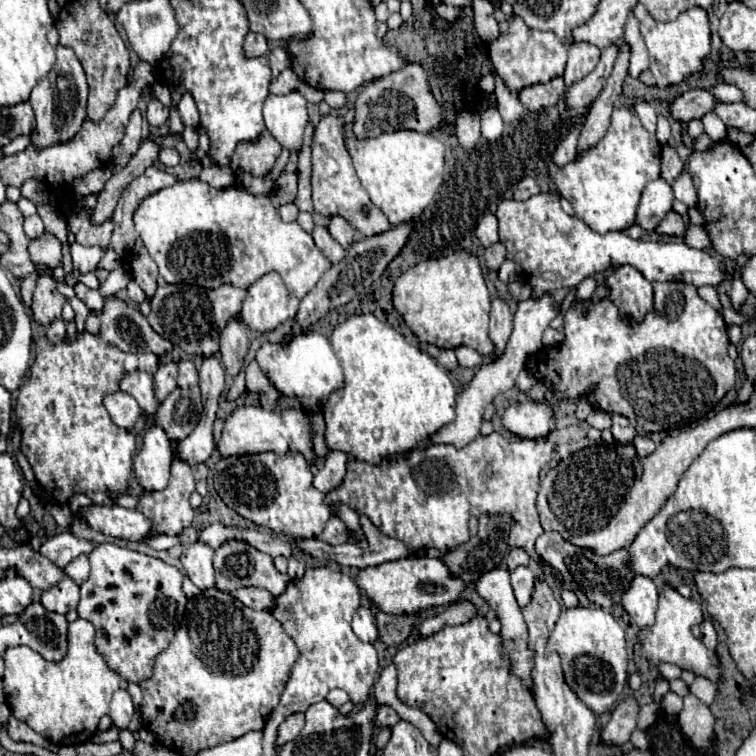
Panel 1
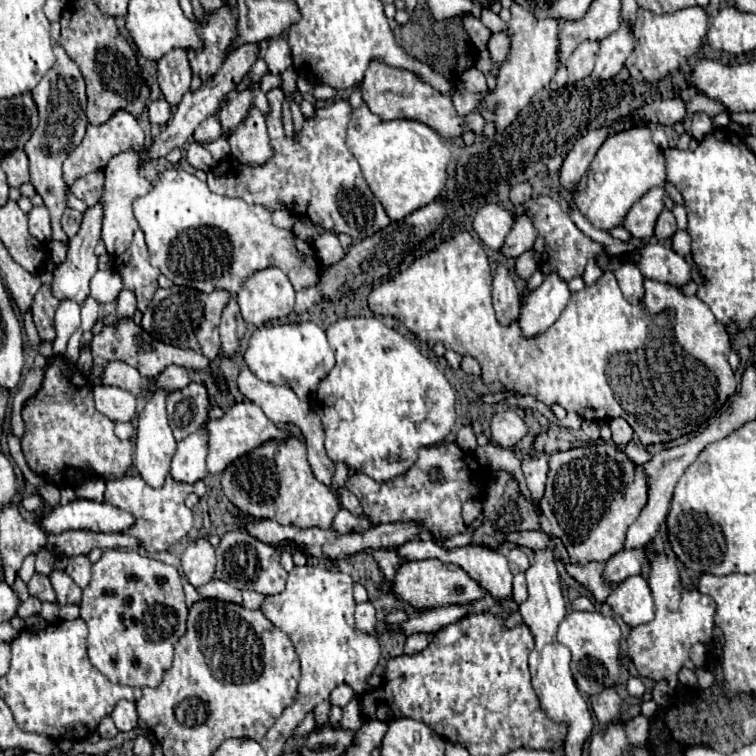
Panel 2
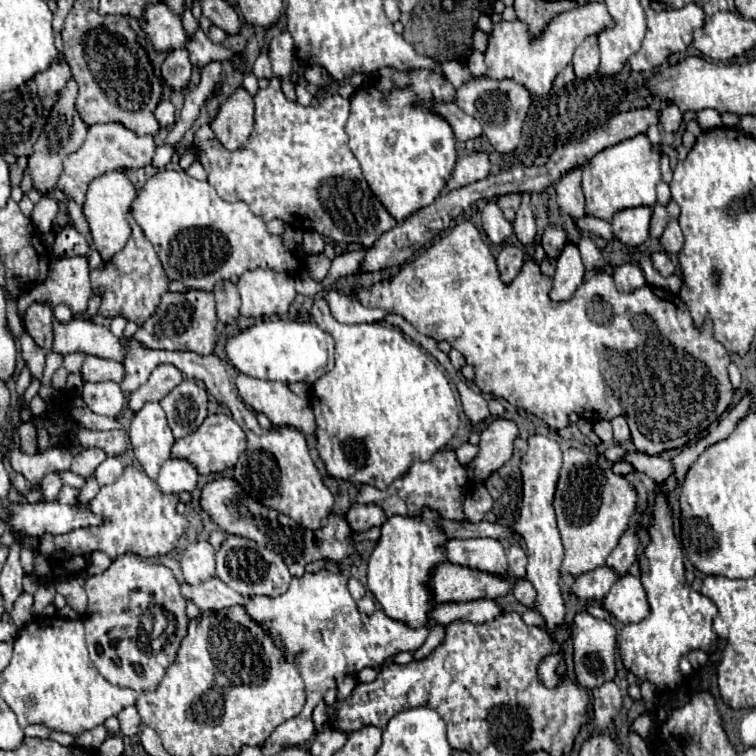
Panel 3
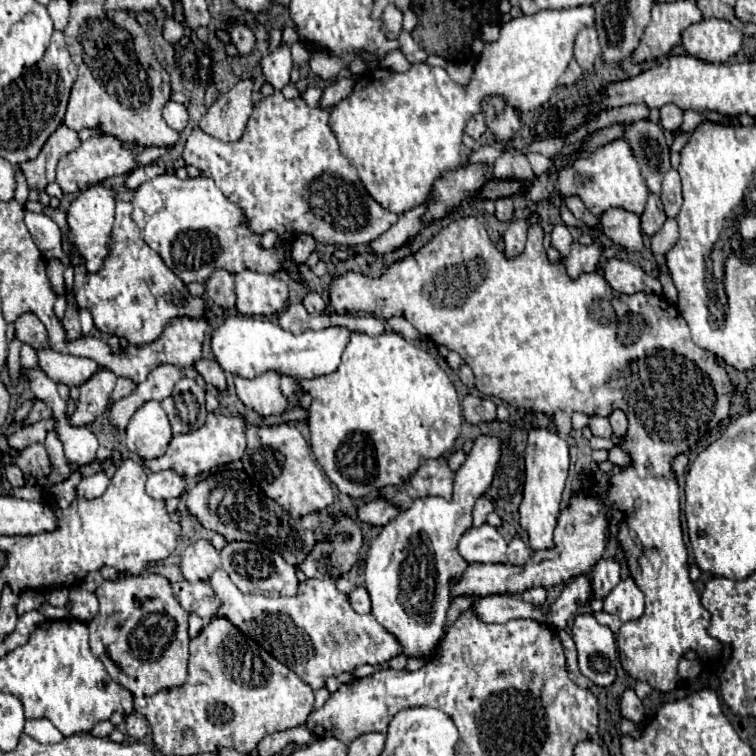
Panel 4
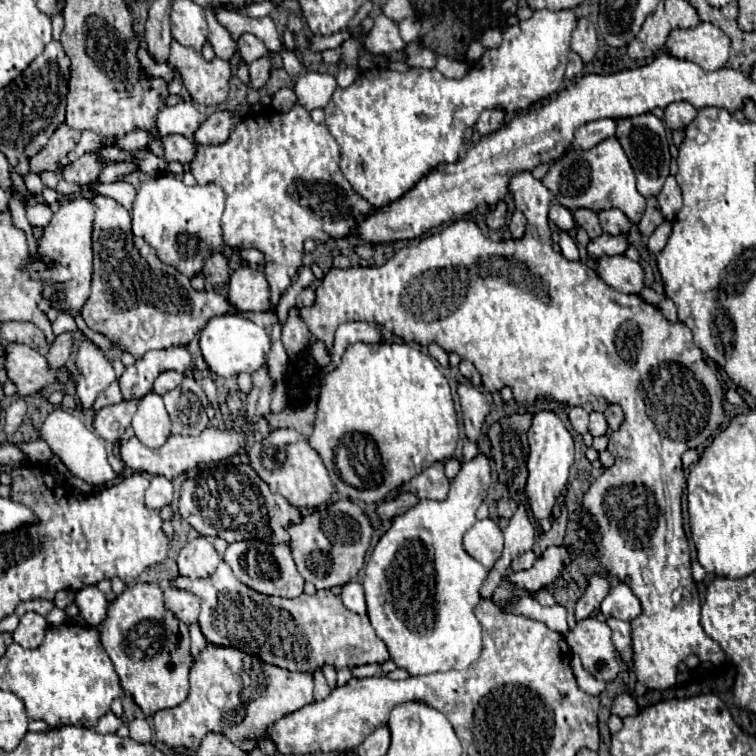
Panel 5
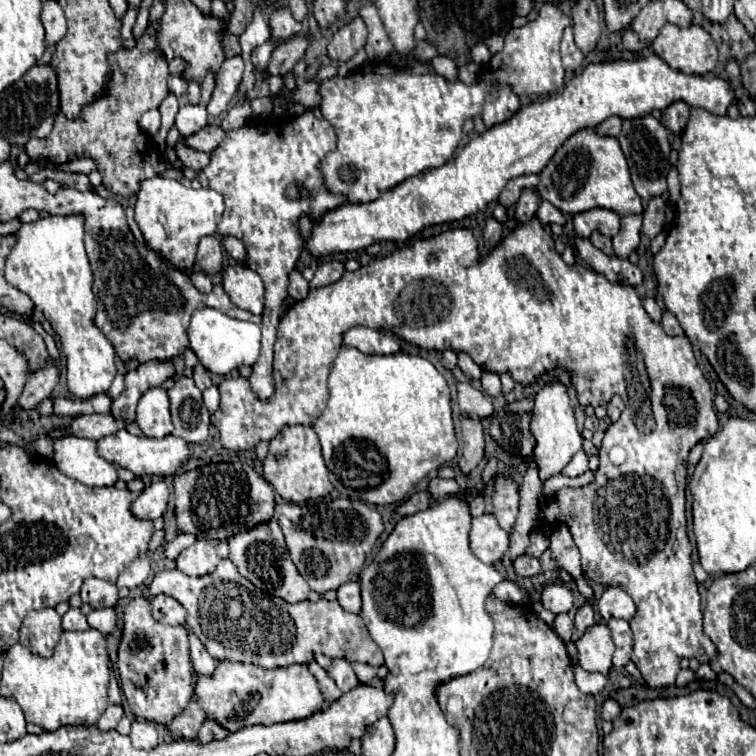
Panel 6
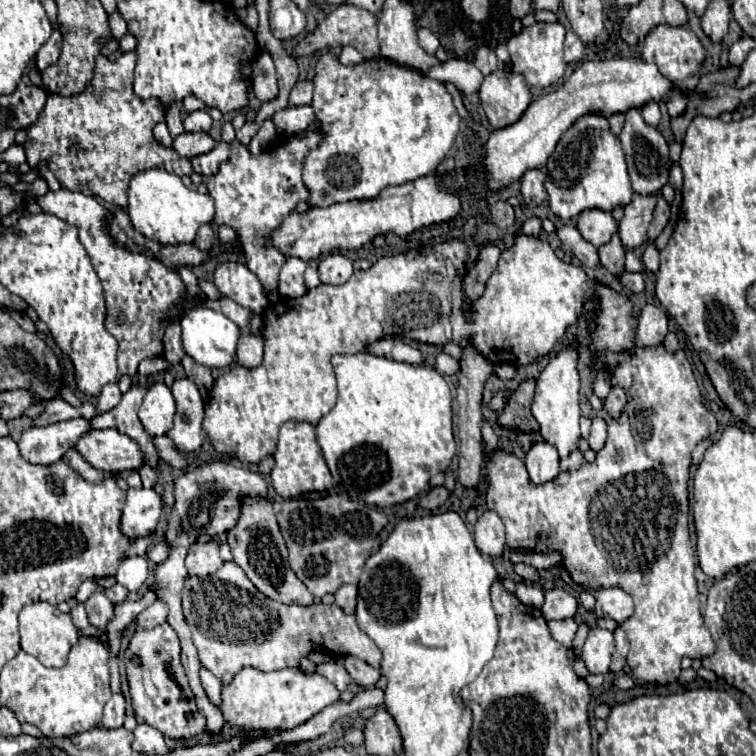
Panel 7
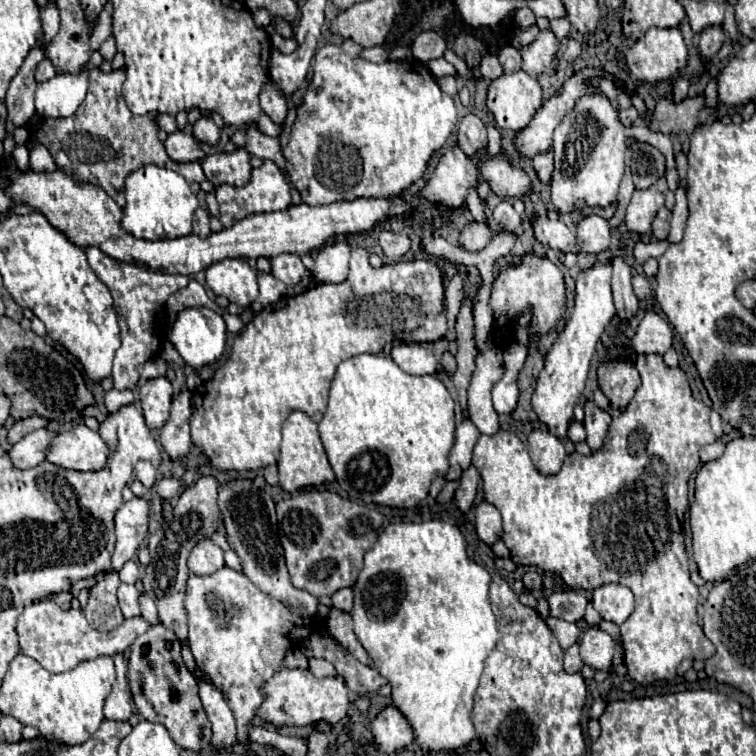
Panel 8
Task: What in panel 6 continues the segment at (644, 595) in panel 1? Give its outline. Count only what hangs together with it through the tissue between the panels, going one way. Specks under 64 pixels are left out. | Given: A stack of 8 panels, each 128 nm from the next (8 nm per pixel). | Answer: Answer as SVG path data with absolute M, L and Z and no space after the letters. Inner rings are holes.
M606 588L602 598L598 600L598 612L604 620L622 618L630 620L636 612L634 600L622 588Z

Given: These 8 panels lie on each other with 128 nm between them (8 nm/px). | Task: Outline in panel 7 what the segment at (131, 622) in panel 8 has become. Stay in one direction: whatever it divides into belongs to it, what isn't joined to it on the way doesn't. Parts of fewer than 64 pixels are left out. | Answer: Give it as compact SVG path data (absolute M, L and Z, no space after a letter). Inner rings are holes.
M156 600L150 608L146 608L142 614L138 614L136 622L144 628L154 628L158 624L164 624L168 618L168 606L164 600ZM48 602L28 604L20 612L20 646L24 652L36 656L44 666L62 668L68 658L68 648L80 638L82 634L72 624L70 614L62 614L56 606Z

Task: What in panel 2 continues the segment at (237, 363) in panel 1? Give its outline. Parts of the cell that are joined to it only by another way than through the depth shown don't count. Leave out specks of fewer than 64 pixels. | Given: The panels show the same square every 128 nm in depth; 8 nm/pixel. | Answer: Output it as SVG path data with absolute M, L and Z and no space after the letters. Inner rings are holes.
M232 298L228 306L224 308L222 324L220 324L220 342L222 342L222 352L226 358L232 358L236 354L244 334L246 334L246 324L242 320L236 298Z

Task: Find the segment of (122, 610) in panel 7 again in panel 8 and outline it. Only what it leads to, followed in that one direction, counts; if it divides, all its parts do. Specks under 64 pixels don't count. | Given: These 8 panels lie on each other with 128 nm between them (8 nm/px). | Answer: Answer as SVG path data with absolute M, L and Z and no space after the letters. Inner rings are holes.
M123 654L114 656L116 682L104 704L105 719L126 722L133 714L133 705L129 696L127 681L127 663Z

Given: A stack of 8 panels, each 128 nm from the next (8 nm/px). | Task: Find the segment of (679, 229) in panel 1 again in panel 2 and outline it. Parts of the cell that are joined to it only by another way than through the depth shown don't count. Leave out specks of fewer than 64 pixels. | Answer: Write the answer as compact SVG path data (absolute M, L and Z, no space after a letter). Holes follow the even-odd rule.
M662 210L662 214L658 216L658 222L656 222L656 232L654 232L654 236L656 236L658 240L666 240L666 238L672 238L676 230L678 230L678 226L676 226L674 214L672 214L670 210Z

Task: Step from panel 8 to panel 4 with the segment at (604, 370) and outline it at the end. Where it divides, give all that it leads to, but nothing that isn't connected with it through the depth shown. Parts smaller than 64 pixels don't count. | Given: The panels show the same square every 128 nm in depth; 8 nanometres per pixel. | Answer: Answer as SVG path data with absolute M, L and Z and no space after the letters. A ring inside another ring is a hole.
M616 410L616 412L612 412L612 416L610 416L608 420L610 420L610 424L612 424L614 438L616 438L616 440L624 438L624 436L626 436L626 430L628 430L628 420L626 420L626 414L624 414L624 412L620 412L620 410Z

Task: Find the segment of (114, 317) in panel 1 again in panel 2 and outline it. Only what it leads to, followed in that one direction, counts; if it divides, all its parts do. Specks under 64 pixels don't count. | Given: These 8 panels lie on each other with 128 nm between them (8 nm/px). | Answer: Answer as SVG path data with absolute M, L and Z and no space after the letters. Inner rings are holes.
M122 318L118 320L114 326L104 326L100 334L96 334L92 338L92 356L94 356L94 366L92 366L92 376L90 380L94 384L100 384L100 376L102 376L102 370L104 366L110 362L110 360L122 360L126 364L132 364L134 368L140 370L142 376L146 378L152 378L152 376L158 376L166 366L170 364L178 364L178 366L184 366L184 368L192 368L192 370L206 370L208 374L212 374L210 370L210 360L200 354L200 352L194 352L194 350L182 350L182 348L176 348L176 346L168 346L156 338L152 338L142 326L138 326L132 318Z

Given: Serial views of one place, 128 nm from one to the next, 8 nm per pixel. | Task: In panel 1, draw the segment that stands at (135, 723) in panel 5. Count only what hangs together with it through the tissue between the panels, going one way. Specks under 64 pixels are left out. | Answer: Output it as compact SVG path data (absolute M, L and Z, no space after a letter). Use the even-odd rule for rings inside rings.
M118 688L112 696L112 702L110 702L110 718L112 718L114 726L128 728L132 714L134 714L134 706L132 706L132 698L130 698L128 690Z

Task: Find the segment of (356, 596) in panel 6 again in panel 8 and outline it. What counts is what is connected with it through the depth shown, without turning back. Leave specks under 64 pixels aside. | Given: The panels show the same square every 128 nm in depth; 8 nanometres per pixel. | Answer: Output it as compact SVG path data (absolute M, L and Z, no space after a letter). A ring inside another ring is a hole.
M340 588L338 592L332 594L332 606L342 610L342 612L350 612L352 610L352 598L354 598L352 588Z

